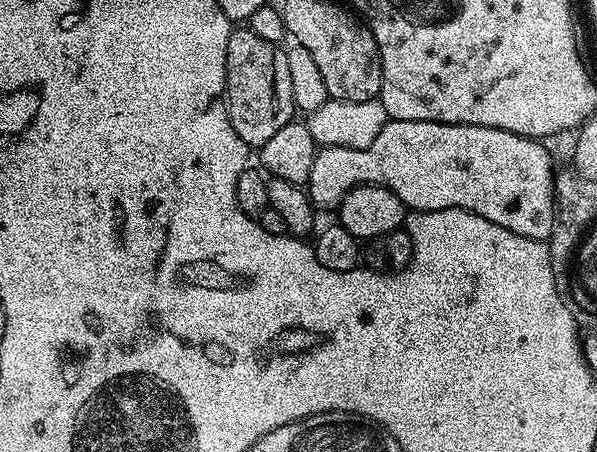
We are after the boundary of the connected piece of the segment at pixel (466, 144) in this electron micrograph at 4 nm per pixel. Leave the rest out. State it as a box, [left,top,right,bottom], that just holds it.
[308,119,556,241]

